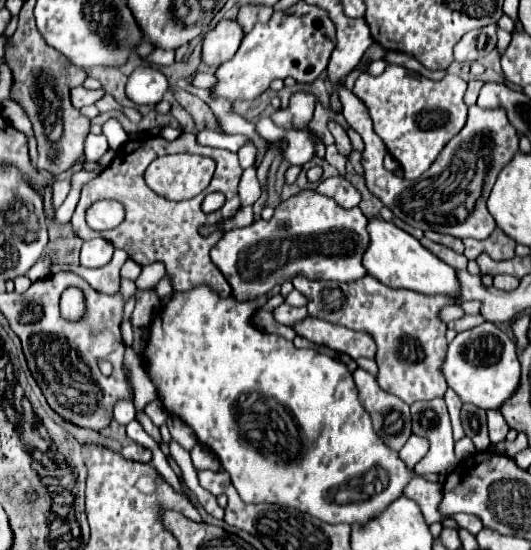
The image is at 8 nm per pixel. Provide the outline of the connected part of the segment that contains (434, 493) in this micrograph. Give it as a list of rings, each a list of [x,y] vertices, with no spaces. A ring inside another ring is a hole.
[[[413,475],[411,481],[405,485],[403,493],[411,497],[413,501],[417,501],[427,525],[443,521],[443,513],[439,511],[439,501],[443,497],[441,484],[425,480],[419,475]]]

